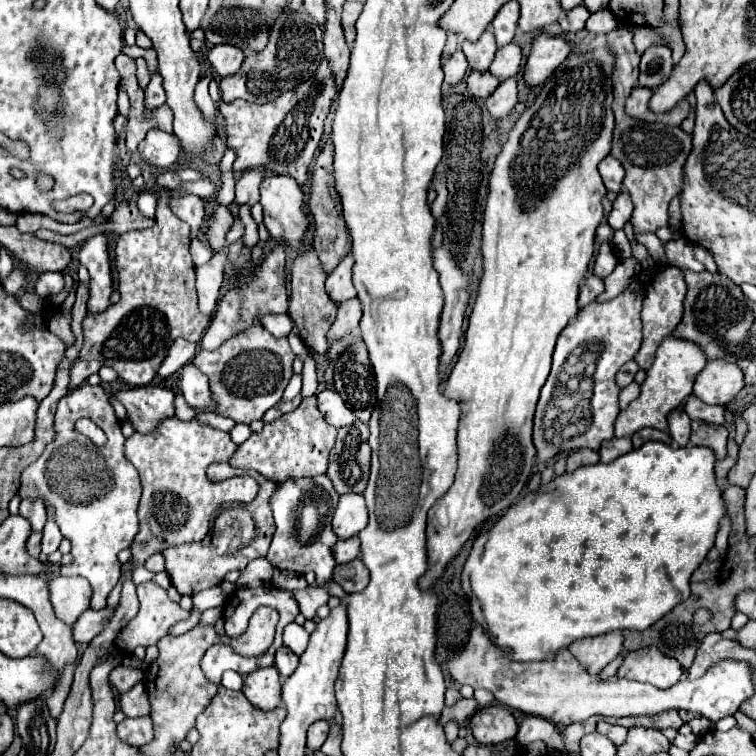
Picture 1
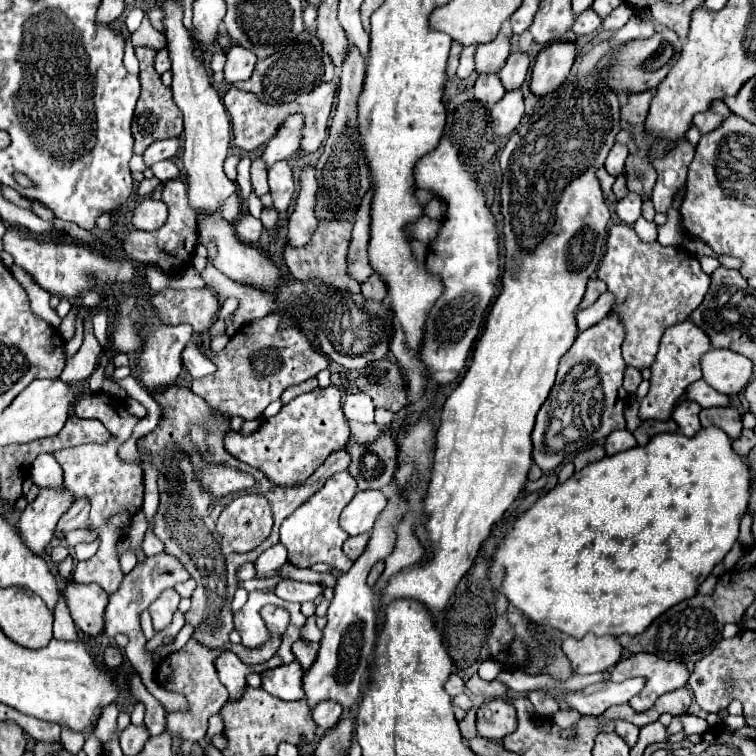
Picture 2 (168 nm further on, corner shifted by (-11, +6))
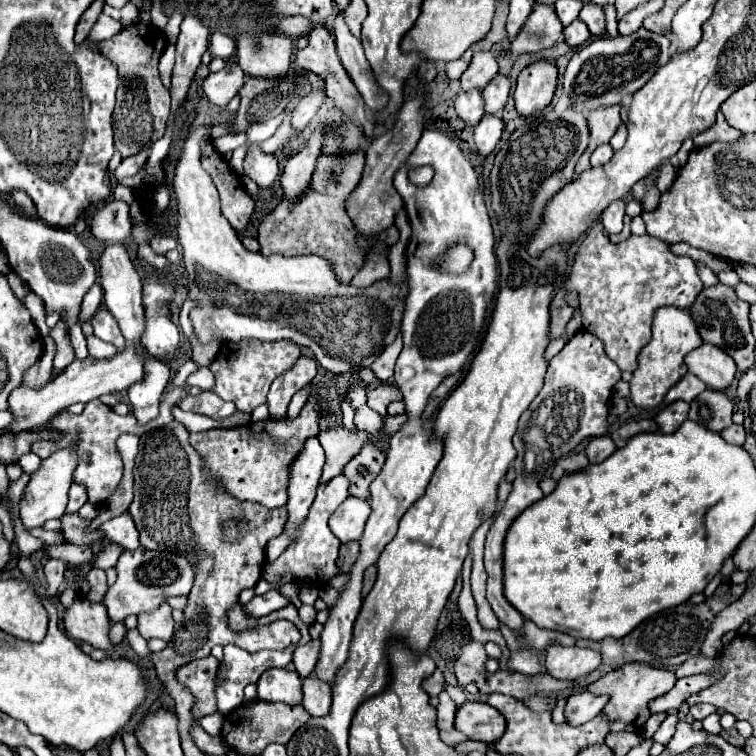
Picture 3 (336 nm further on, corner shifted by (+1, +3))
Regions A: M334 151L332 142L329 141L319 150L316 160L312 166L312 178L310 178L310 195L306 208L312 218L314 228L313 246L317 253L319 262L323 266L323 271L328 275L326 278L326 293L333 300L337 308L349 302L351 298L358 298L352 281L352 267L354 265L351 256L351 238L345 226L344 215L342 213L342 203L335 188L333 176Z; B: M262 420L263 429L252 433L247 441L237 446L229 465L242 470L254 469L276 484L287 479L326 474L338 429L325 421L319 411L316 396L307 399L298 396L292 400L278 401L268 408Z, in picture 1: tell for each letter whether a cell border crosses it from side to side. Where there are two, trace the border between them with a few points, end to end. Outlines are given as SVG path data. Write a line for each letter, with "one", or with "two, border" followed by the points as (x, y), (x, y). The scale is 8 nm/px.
A: two, border (349, 254), (336, 265), (330, 275)
B: two, border (302, 399), (292, 411), (264, 424)

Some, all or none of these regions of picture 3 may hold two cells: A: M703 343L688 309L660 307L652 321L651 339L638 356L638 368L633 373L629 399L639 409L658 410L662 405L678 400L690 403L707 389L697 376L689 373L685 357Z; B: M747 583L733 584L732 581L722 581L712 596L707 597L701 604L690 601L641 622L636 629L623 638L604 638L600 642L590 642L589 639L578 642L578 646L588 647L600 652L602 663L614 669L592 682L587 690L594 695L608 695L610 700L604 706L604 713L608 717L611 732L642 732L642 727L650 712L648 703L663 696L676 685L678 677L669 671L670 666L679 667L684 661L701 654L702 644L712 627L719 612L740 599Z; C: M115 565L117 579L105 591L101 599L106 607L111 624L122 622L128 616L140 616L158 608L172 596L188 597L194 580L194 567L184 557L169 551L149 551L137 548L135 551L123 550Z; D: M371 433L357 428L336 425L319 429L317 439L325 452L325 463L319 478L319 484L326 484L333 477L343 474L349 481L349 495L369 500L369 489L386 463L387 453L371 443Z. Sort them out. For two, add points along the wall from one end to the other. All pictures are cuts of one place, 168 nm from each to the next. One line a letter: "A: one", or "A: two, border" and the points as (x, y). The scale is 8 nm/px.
A: two, border (688, 373), (665, 394), (662, 400), (664, 403)
B: two, border (614, 668), (629, 661), (639, 661), (666, 669)
C: one
D: two, border (370, 443), (365, 444), (345, 465), (343, 473)

